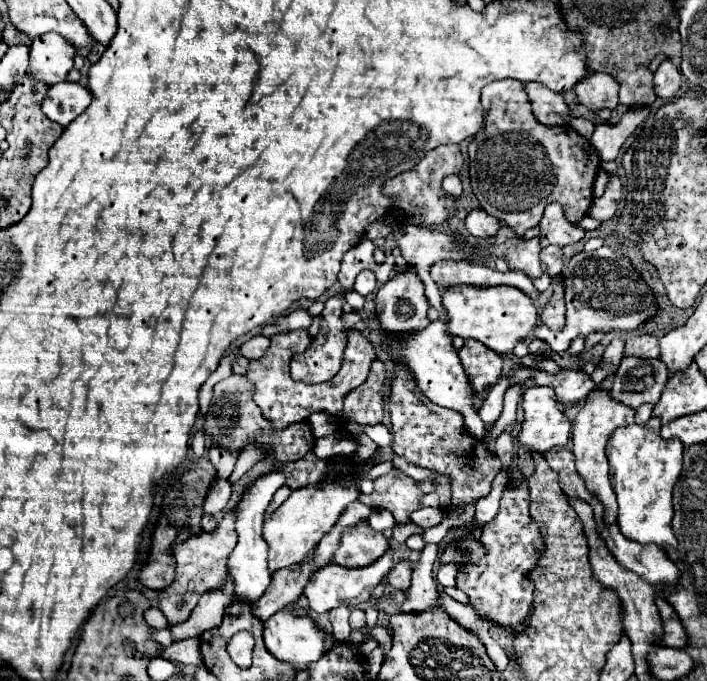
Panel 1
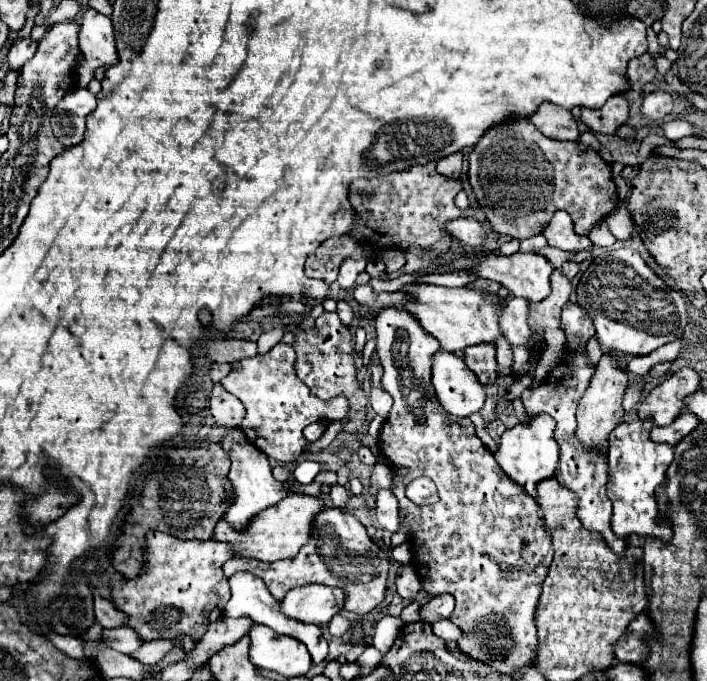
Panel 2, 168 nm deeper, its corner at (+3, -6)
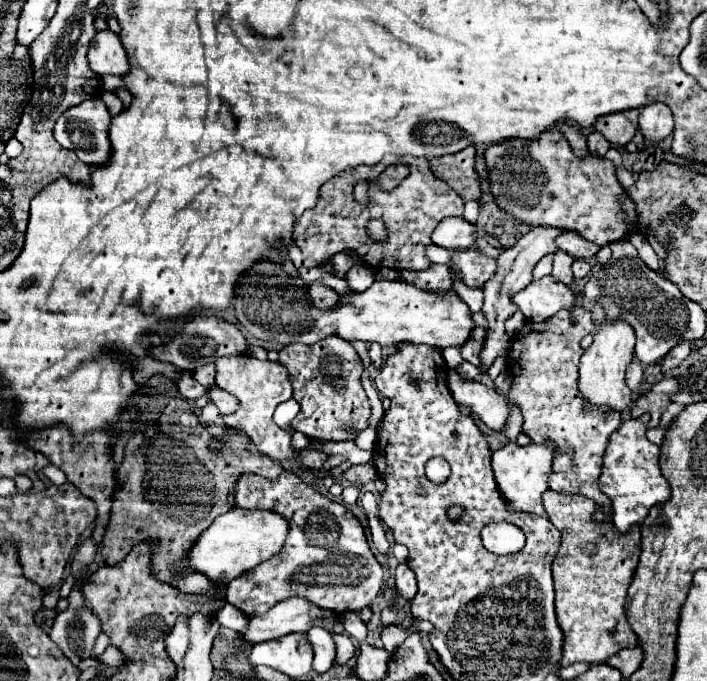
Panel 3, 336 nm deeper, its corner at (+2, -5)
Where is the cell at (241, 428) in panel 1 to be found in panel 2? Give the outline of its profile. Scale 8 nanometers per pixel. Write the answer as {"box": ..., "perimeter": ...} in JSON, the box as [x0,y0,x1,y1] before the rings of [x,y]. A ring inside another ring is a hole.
{"box":[209,383,245,427],"perimeter":[[[215,383],[209,399],[209,409],[215,417],[215,423],[221,427],[237,427],[237,423],[243,419],[245,411],[237,397],[229,395],[219,383]]]}

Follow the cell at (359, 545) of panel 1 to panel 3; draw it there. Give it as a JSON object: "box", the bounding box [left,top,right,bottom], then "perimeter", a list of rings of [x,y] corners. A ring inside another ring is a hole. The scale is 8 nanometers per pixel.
{"box":[226,470,384,616],"perimeter":[[[284,470],[274,482],[258,474],[242,474],[236,482],[236,506],[274,510],[290,520],[290,534],[282,554],[254,566],[228,584],[226,600],[246,616],[258,616],[276,602],[302,596],[338,614],[358,612],[374,602],[384,586],[384,568],[372,554],[358,518],[342,504],[322,496],[312,484]]]}

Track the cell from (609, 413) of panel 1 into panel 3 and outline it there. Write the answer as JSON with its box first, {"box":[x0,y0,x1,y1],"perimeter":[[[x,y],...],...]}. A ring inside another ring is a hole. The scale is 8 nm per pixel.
{"box":[578,320,634,410],"perimeter":[[[604,320],[602,330],[594,336],[592,346],[582,354],[580,360],[580,382],[578,390],[586,406],[608,406],[612,410],[628,410],[632,402],[632,392],[624,384],[626,368],[634,356],[634,330],[630,324],[618,320],[608,322]]]}

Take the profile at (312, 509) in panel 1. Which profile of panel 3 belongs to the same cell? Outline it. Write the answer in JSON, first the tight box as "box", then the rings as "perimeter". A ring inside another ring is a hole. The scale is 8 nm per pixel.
{"box":[190,506,290,584],"perimeter":[[[234,506],[230,512],[218,516],[208,530],[204,530],[198,542],[190,550],[190,566],[206,574],[212,582],[228,584],[242,572],[252,570],[260,562],[278,554],[286,542],[290,522],[274,510],[246,510]]]}

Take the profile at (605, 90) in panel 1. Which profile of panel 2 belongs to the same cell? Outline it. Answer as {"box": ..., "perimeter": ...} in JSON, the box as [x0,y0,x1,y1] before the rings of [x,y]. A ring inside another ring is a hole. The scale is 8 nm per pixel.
{"box":[581,95,629,135],"perimeter":[[[615,95],[599,111],[581,109],[581,121],[595,133],[615,135],[617,129],[629,121],[629,101],[621,95]]]}

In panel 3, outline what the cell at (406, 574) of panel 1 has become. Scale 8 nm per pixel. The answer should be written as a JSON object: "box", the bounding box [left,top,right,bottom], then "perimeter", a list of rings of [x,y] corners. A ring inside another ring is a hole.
{"box":[394,564,416,600],"perimeter":[[[400,564],[394,572],[396,576],[396,590],[402,598],[406,600],[412,600],[414,594],[416,594],[416,578],[414,578],[414,572],[406,566],[406,564]]]}

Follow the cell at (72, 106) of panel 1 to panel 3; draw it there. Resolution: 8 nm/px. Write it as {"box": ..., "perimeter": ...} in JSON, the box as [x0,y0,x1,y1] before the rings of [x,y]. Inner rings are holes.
{"box":[54,98,110,166],"perimeter":[[[92,98],[86,102],[80,102],[78,106],[68,108],[54,126],[54,138],[68,150],[74,150],[76,156],[90,166],[102,166],[110,154],[110,142],[108,142],[108,126],[110,126],[110,112],[104,106],[100,98]]]}

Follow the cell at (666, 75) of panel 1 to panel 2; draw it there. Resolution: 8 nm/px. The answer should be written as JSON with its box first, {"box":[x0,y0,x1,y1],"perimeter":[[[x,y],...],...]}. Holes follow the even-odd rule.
{"box":[641,91,673,121],"perimeter":[[[655,91],[655,93],[647,95],[641,103],[643,117],[647,117],[651,121],[665,119],[671,113],[671,109],[673,109],[673,97],[663,91]]]}

